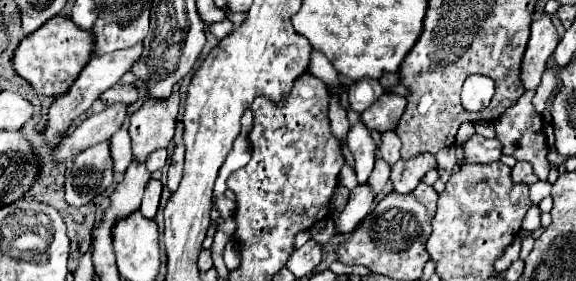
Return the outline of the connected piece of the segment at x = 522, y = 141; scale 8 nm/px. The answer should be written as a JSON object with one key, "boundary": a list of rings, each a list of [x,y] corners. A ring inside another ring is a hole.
{"boundary":[[[525,91],[521,95],[521,99],[517,99],[517,103],[513,107],[509,107],[509,111],[505,111],[505,115],[501,115],[501,119],[495,121],[495,131],[497,131],[497,139],[503,143],[503,153],[505,155],[513,155],[517,161],[529,161],[533,165],[533,169],[537,171],[539,179],[545,181],[547,173],[549,173],[549,163],[547,163],[547,141],[541,133],[541,115],[537,115],[531,99],[533,99],[535,91]]]}

